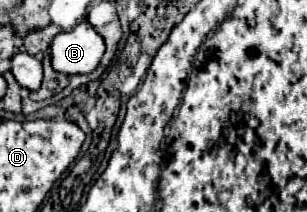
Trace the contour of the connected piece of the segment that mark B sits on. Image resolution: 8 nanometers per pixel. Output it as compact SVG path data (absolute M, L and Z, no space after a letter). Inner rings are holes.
M83 20L69 32L59 32L51 44L53 70L63 74L89 74L105 52L103 38Z

